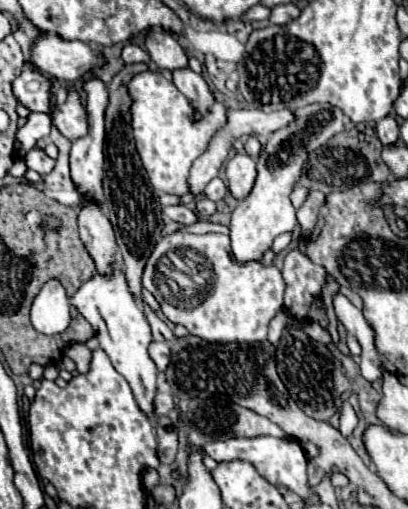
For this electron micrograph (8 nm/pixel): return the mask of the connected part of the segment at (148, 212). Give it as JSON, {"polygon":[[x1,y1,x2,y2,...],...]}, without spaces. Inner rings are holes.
{"polygon":[[126,65,120,73,114,75,114,79,108,85,110,103,106,107,106,147,104,147,104,197,106,207,104,213,112,221,114,233,116,233,116,245,124,259,124,277,128,283,130,293,134,295,136,303,142,305,142,273,146,267,146,261,154,249,154,245,162,239,162,203,158,197,154,197,148,175,140,163,140,157,134,147,134,137,130,129,130,97,126,93,126,83,130,77,134,77,138,71,146,71,146,65]]}

